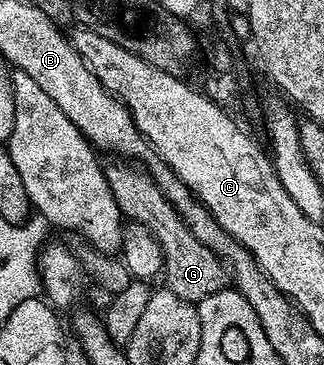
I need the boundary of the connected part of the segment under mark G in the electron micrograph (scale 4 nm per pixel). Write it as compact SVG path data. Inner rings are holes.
M129 159L113 160L117 161L104 166L111 193L115 195L117 206L129 221L143 223L161 242L161 250L165 256L163 278L165 277L164 284L168 289L184 301L196 303L207 299L207 295L215 295L215 291L226 288L230 284L231 274L225 262L215 251L211 251L211 247L195 239L177 208L157 186L152 173Z

